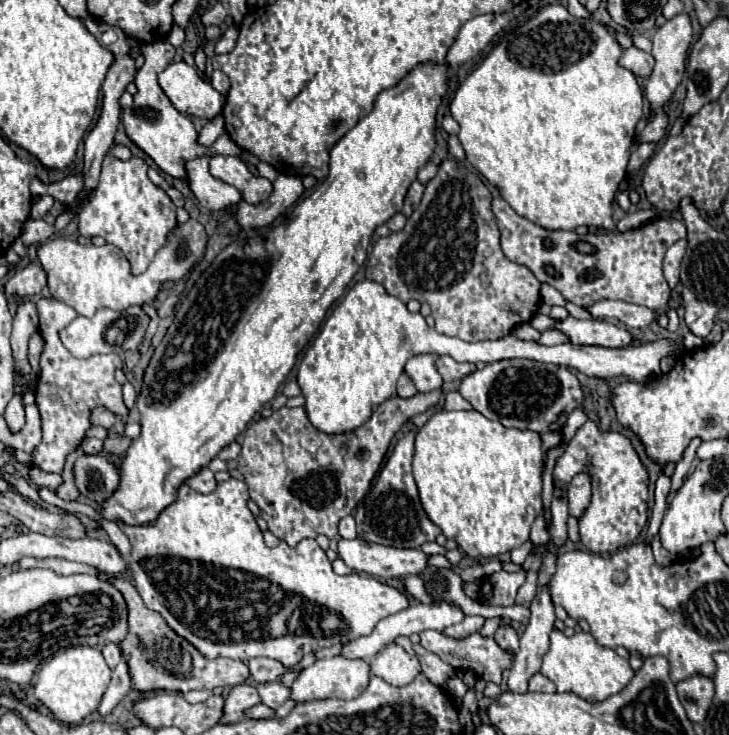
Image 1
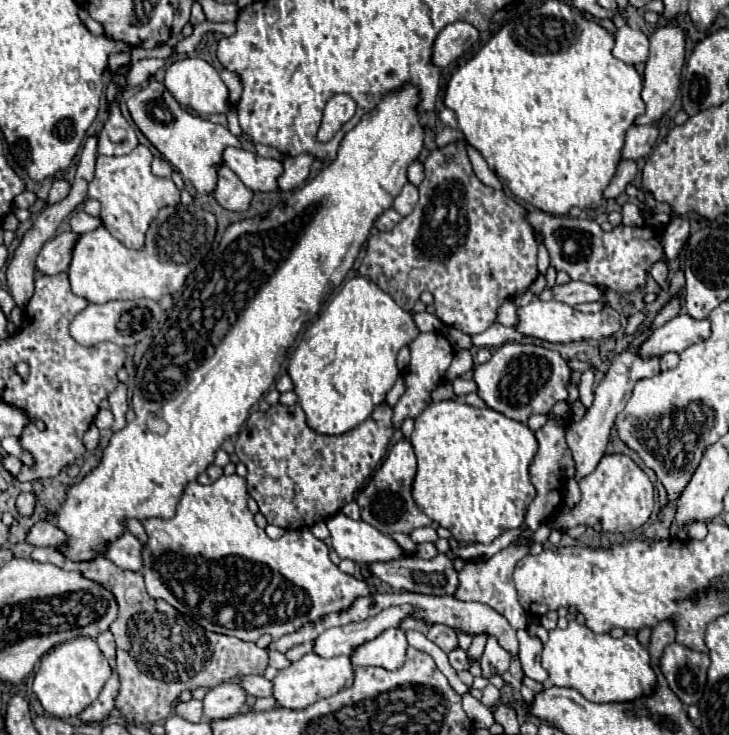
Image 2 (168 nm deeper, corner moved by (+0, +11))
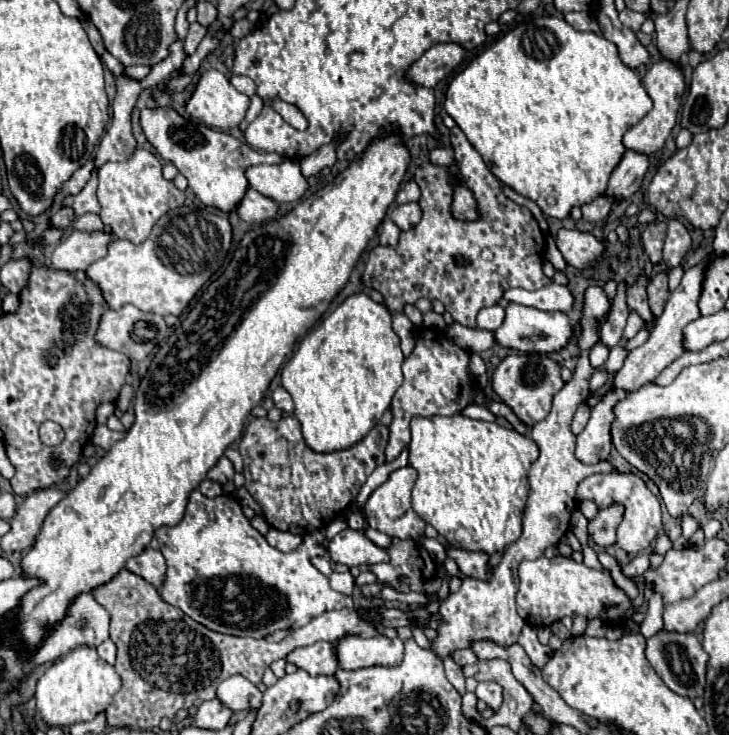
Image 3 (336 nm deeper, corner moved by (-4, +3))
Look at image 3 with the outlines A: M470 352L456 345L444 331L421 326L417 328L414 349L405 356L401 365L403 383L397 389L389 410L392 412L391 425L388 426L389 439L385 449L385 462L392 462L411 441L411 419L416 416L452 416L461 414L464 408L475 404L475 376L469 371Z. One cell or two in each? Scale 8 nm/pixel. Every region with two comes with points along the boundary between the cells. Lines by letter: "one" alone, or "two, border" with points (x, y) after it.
A: one

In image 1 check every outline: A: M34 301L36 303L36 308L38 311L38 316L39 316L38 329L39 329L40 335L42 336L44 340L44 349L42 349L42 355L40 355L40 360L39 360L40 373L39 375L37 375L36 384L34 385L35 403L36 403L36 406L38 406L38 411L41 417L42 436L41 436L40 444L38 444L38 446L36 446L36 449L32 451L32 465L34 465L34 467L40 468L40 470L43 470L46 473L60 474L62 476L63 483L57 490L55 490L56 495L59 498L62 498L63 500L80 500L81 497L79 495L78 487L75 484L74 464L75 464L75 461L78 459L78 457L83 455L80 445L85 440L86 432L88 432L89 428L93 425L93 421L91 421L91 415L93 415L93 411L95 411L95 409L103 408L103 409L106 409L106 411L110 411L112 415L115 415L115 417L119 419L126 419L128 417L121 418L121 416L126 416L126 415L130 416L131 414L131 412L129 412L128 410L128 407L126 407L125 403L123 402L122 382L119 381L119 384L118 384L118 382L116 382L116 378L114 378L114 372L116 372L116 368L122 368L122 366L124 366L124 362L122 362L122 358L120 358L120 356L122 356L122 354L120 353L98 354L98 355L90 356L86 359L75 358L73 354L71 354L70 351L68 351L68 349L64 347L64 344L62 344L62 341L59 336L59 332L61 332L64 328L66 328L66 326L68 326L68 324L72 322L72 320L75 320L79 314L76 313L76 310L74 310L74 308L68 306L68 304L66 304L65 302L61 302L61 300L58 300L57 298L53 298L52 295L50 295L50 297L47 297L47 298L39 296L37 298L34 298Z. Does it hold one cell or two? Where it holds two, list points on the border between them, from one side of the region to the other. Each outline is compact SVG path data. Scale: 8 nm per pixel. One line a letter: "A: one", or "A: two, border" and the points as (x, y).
A: two, border (79, 447), (66, 458), (61, 475)

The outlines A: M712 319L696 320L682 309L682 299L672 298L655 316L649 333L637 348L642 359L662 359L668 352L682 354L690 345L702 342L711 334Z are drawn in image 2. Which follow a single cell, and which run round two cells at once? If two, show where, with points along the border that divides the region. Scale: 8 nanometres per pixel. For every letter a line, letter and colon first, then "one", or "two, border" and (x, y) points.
A: two, border (682, 309), (678, 314), (661, 325), (651, 328)

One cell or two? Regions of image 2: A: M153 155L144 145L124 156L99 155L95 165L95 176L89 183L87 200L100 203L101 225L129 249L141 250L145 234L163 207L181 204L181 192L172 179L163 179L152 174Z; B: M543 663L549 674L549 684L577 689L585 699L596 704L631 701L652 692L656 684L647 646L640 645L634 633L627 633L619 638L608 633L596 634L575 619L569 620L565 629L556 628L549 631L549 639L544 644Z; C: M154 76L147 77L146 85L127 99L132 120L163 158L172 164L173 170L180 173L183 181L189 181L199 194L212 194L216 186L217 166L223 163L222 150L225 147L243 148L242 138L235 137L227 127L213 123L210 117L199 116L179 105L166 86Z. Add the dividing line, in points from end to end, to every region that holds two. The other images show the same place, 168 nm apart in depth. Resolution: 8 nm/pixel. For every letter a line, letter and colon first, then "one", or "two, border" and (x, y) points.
A: one
B: one
C: one

